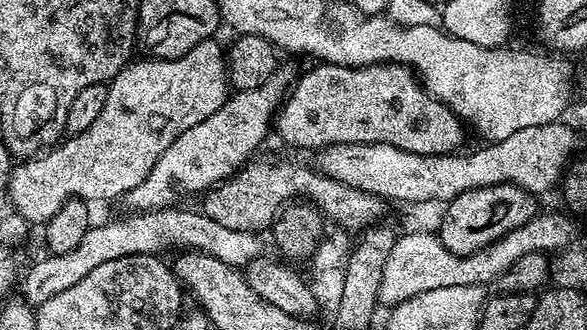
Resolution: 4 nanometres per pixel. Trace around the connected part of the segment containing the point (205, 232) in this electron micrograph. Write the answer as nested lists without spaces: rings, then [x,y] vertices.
[[[171,204],[157,210],[147,210],[145,212],[135,213],[132,218],[124,222],[106,222],[103,226],[98,224],[91,225],[90,230],[80,240],[72,252],[63,254],[50,254],[42,258],[39,262],[34,262],[30,266],[30,271],[25,271],[24,281],[21,283],[25,301],[31,307],[37,308],[44,304],[44,300],[50,300],[56,296],[56,292],[64,292],[64,288],[72,288],[72,284],[77,284],[79,280],[84,280],[92,268],[100,268],[100,264],[108,264],[108,260],[120,260],[120,256],[136,256],[137,254],[157,254],[161,255],[162,250],[170,250],[173,246],[178,246],[179,251],[195,250],[208,256],[216,256],[224,264],[235,268],[245,268],[259,257],[257,233],[249,230],[237,230],[236,228],[224,228],[224,224],[216,224],[208,215],[203,214],[201,209],[177,210],[177,205]]]

